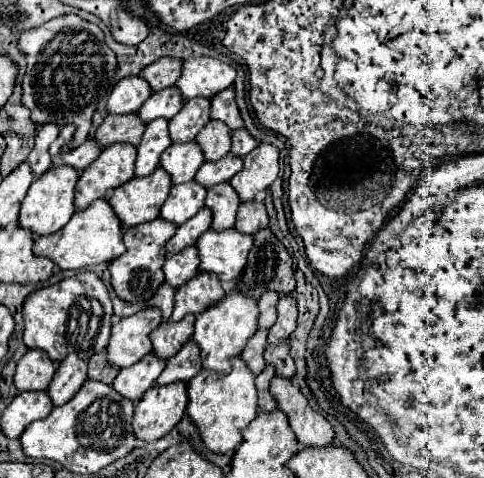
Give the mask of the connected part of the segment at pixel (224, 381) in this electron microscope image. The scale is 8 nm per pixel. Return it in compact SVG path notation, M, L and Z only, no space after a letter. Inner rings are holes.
M232 358L230 374L200 370L188 382L188 416L198 426L202 440L208 450L214 452L234 452L240 446L242 430L256 418L258 394L256 394L256 374L240 358Z

